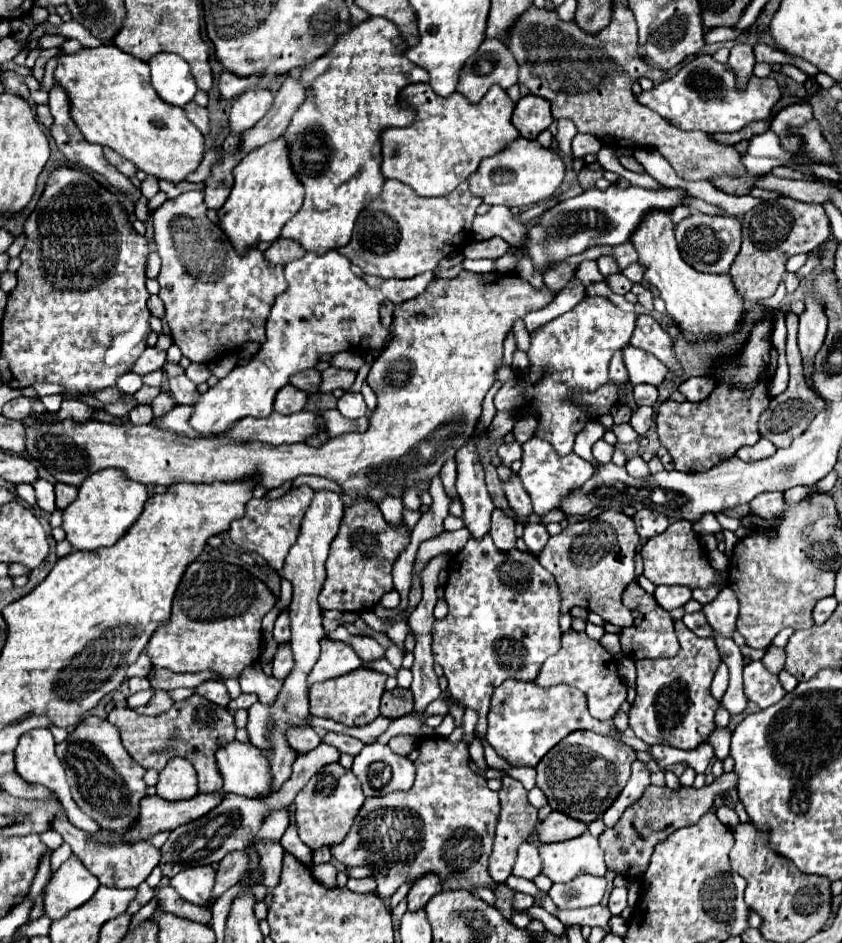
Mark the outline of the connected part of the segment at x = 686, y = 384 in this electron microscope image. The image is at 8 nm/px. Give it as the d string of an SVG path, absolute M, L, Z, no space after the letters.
M691 377L681 383L679 391L687 397L687 401L703 401L717 385L719 381L715 377Z

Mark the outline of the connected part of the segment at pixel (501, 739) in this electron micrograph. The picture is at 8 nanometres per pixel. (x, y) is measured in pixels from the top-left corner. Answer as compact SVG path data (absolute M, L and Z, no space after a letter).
M507 679L495 689L495 695L491 695L491 711L487 715L485 737L491 747L515 767L535 767L547 755L547 751L567 735L571 735L571 731L593 731L599 735L615 737L631 745L635 751L649 751L649 745L637 739L631 729L627 729L627 737L623 737L611 719L599 721L591 717L591 713L587 711L587 697L577 687L555 685L545 689L533 681L525 683L519 679Z

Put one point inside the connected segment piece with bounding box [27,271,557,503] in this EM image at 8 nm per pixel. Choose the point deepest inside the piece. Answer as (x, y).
(430, 380)

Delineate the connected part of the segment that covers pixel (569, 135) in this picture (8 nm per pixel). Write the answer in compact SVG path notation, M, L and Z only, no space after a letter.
M559 119L559 121L557 121L555 141L557 141L559 151L561 151L565 157L573 157L573 153L571 153L571 141L573 141L575 135L577 135L575 123L571 123L569 119Z

